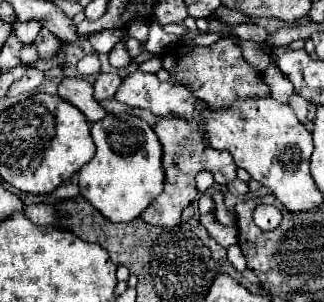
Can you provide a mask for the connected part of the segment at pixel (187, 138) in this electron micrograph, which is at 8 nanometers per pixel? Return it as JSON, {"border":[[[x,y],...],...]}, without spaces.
{"border":[[[197,101],[195,103],[195,117],[193,121],[183,121],[181,117],[157,117],[157,123],[153,125],[159,143],[163,145],[163,169],[167,173],[165,177],[165,185],[163,185],[163,193],[159,197],[155,197],[155,201],[151,201],[151,205],[141,213],[141,217],[151,223],[151,225],[179,225],[181,221],[181,211],[191,205],[197,199],[197,185],[195,185],[195,175],[203,169],[211,171],[213,177],[217,179],[217,183],[227,185],[229,181],[235,179],[237,167],[231,159],[229,153],[211,149],[211,145],[207,145],[207,139],[203,137],[203,113],[205,103]]]}

